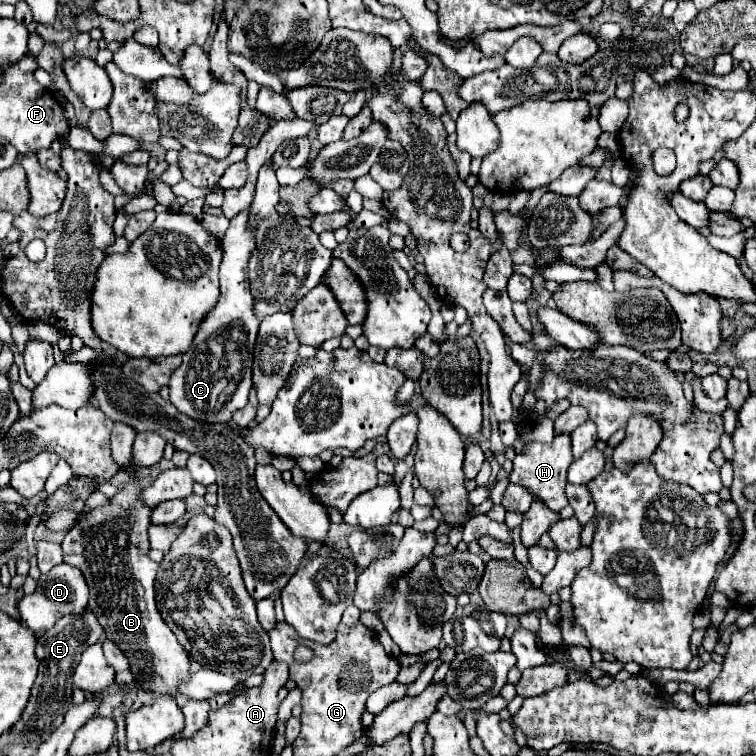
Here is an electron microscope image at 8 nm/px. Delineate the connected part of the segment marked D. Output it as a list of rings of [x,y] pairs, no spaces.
[[[60,563],[56,567],[52,567],[52,571],[44,573],[38,577],[36,581],[36,591],[32,595],[24,595],[18,601],[18,613],[22,617],[22,621],[34,631],[48,631],[50,627],[54,627],[54,623],[72,613],[72,611],[84,611],[84,607],[88,605],[88,585],[84,583],[84,575],[80,575],[80,569]]]

